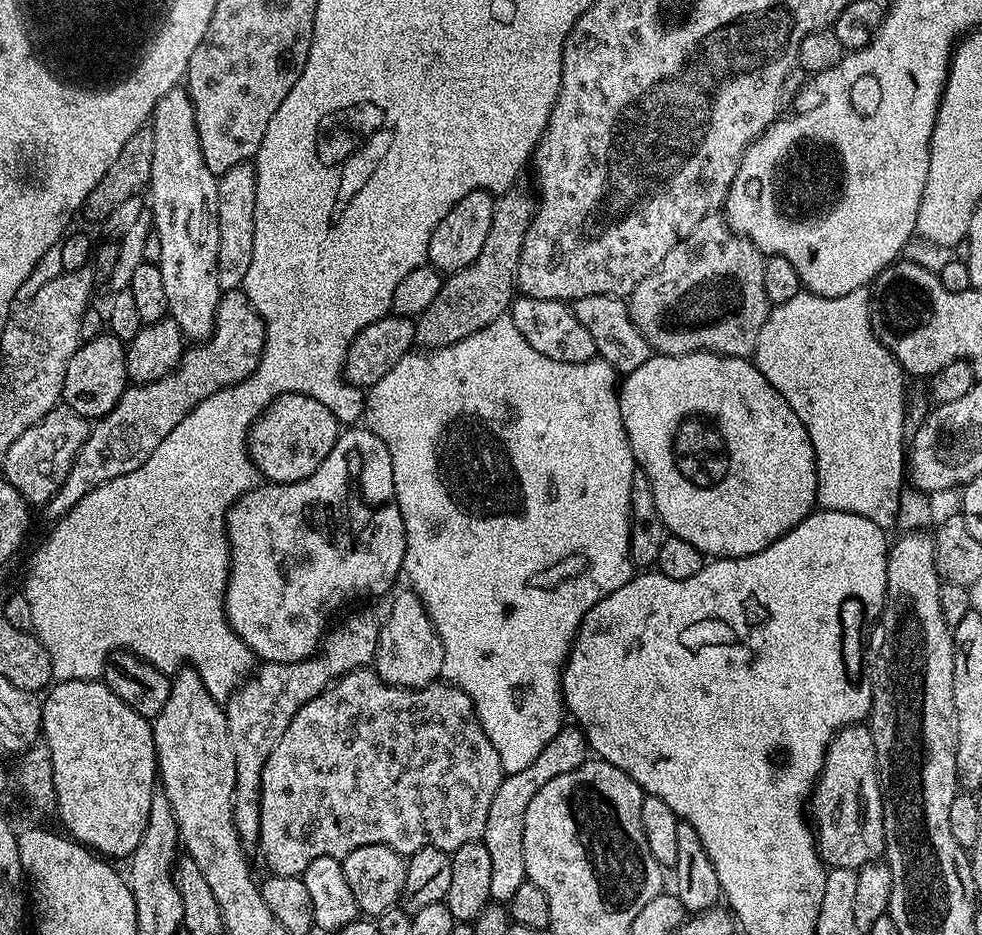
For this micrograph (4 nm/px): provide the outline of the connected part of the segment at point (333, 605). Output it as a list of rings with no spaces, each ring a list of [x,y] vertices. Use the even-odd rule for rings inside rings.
[[[367,426],[349,427],[336,437],[330,454],[310,478],[289,484],[260,482],[236,499],[224,517],[224,531],[232,559],[224,595],[230,626],[261,661],[289,664],[307,660],[316,654],[329,631],[328,619],[343,604],[391,593],[396,575],[401,575],[406,526],[396,505],[390,450]]]

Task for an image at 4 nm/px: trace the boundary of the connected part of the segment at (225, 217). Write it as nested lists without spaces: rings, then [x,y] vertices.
[[[251,163],[239,164],[230,170],[226,170],[223,176],[217,179],[218,186],[218,282],[221,289],[240,288],[246,278],[246,270],[250,270],[250,258],[254,258],[254,206],[256,205],[256,170]]]

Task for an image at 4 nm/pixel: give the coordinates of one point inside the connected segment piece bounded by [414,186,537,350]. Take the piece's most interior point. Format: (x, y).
(468, 301)

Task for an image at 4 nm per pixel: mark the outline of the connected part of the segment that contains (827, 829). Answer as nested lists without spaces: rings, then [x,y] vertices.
[[[861,722],[838,732],[824,752],[824,765],[810,797],[810,820],[814,825],[816,849],[829,869],[855,868],[879,861],[884,854],[884,793],[880,790],[880,775],[871,727]]]

